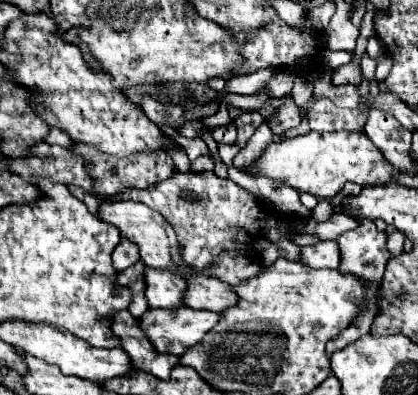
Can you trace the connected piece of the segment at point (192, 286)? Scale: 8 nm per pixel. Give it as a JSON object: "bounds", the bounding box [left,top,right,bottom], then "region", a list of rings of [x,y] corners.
{"bounds":[184,272,238,312],"region":[[[194,272],[186,274],[186,302],[184,306],[194,310],[212,310],[220,312],[238,302],[238,296],[230,290],[230,286],[218,278],[210,278],[206,274]]]}

